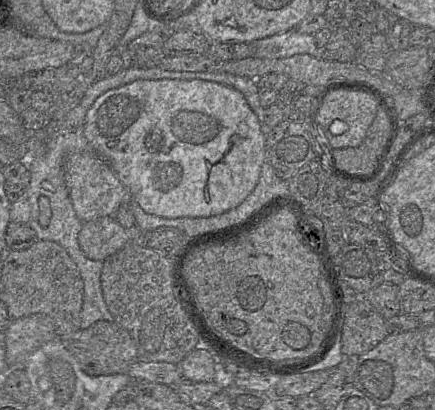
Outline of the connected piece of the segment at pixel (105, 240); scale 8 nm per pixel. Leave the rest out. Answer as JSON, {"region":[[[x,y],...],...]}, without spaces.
{"region":[[[104,216],[83,222],[78,242],[87,258],[104,261],[131,241],[115,216]]]}

